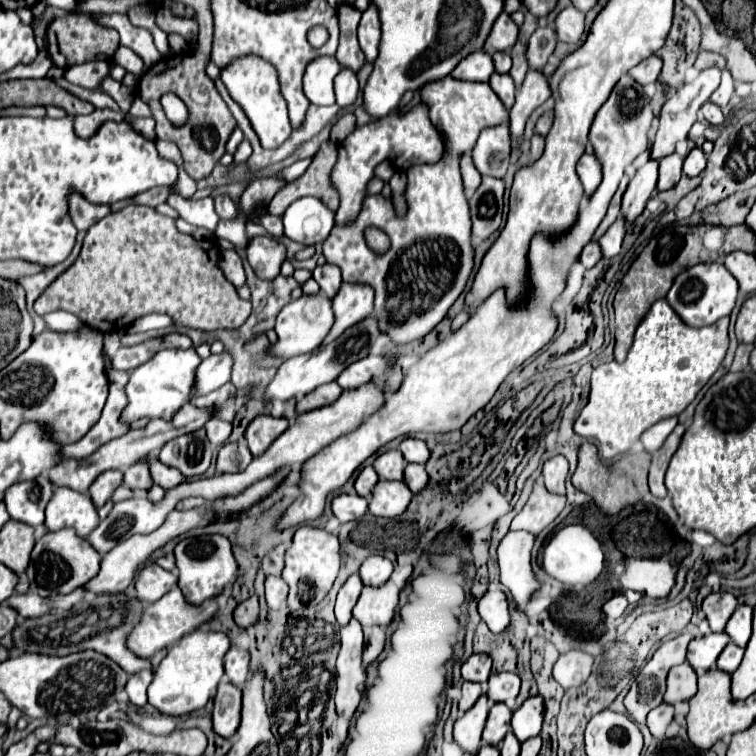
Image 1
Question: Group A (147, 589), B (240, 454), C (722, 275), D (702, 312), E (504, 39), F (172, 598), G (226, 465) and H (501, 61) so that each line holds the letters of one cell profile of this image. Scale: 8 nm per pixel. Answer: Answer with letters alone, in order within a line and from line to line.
A
B G
C D
E
F
H

